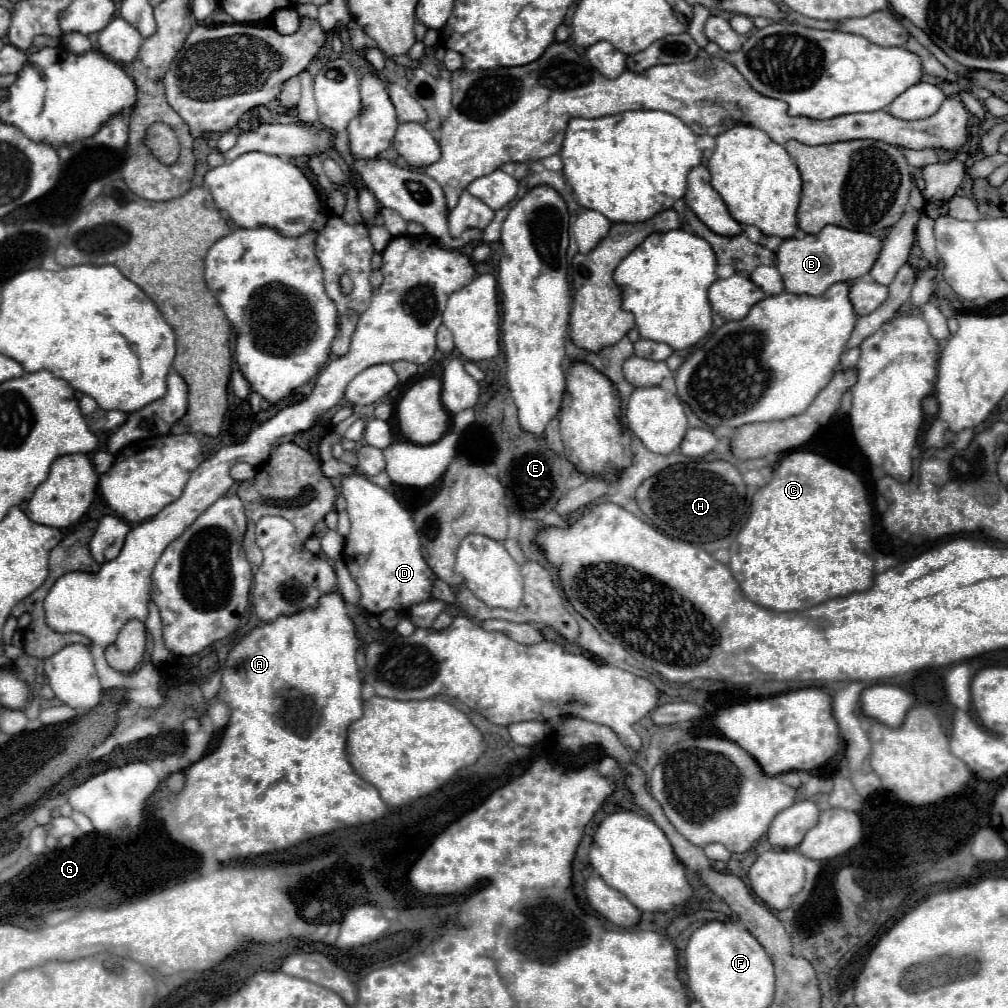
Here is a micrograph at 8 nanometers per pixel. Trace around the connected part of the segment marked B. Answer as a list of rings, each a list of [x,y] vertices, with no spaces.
[[[827,225],[817,235],[805,235],[803,239],[795,239],[795,237],[785,239],[775,253],[777,255],[775,265],[789,293],[821,295],[833,283],[855,281],[867,275],[873,263],[877,261],[881,247],[883,247],[883,241],[871,233]]]

